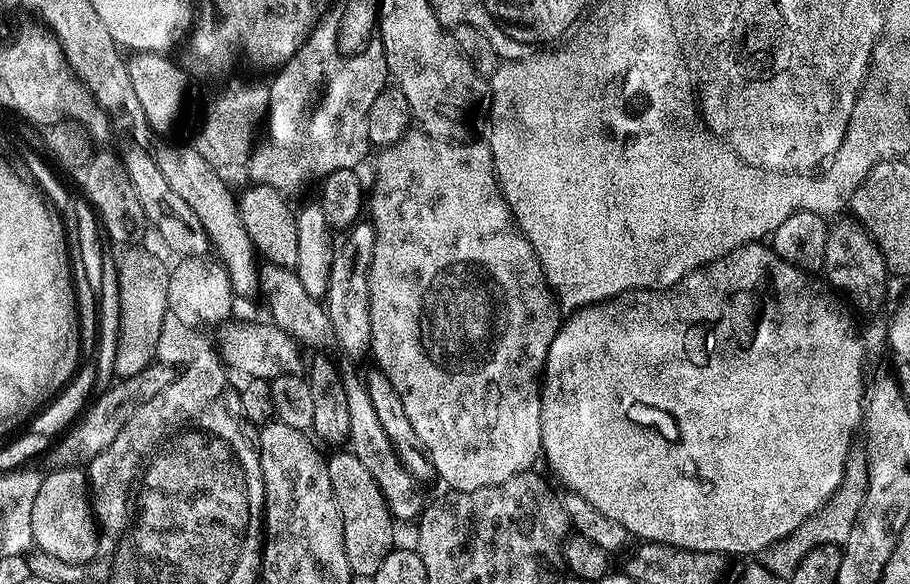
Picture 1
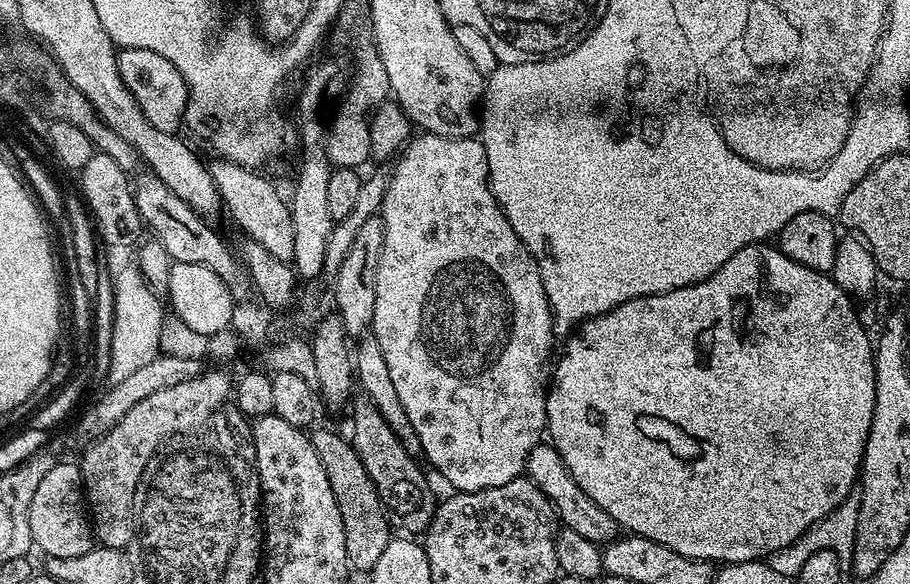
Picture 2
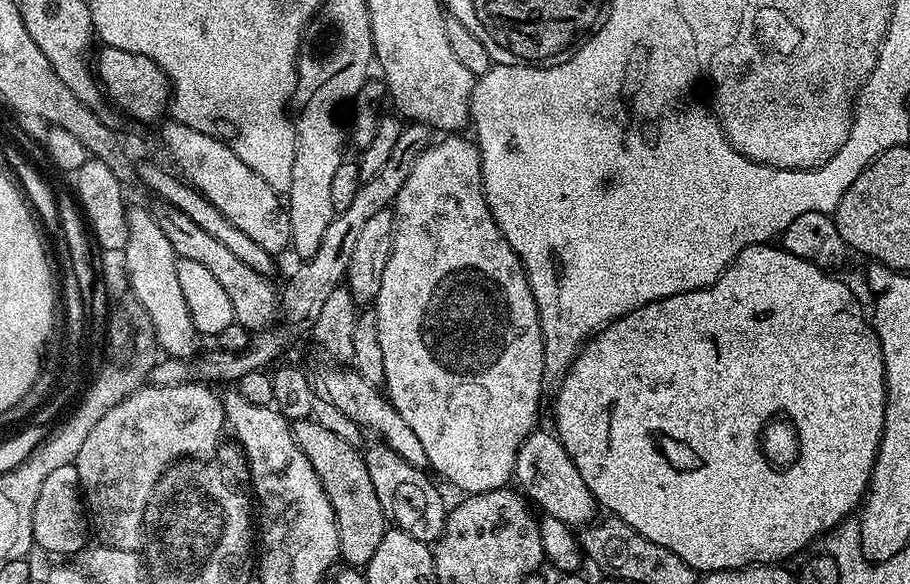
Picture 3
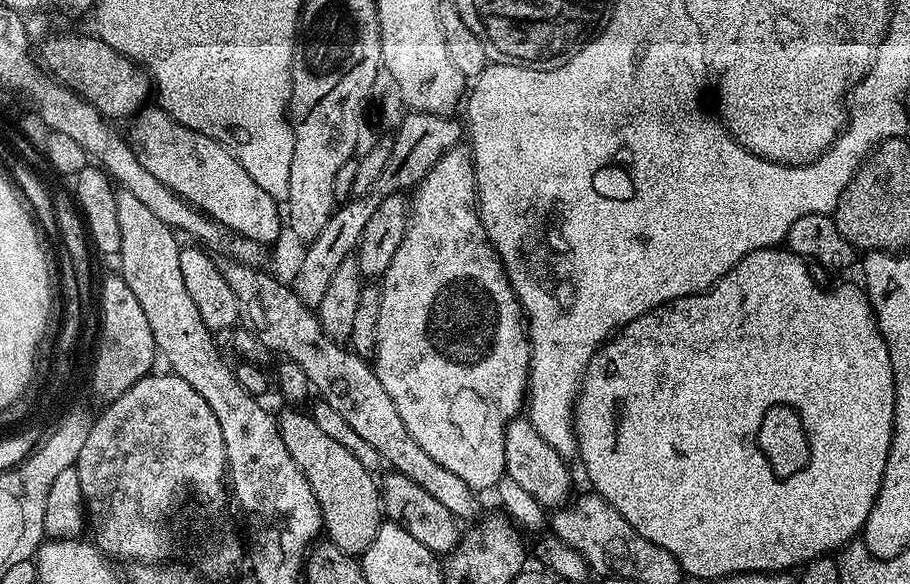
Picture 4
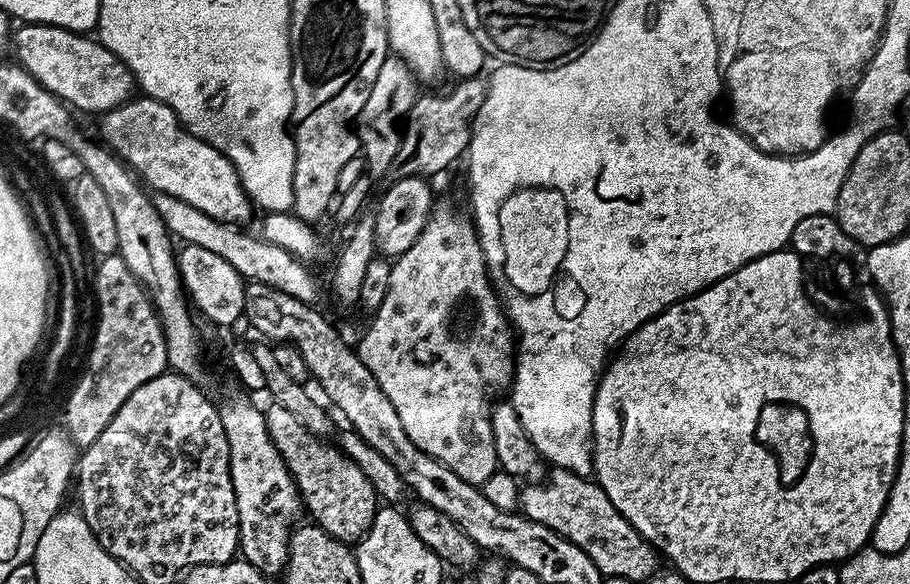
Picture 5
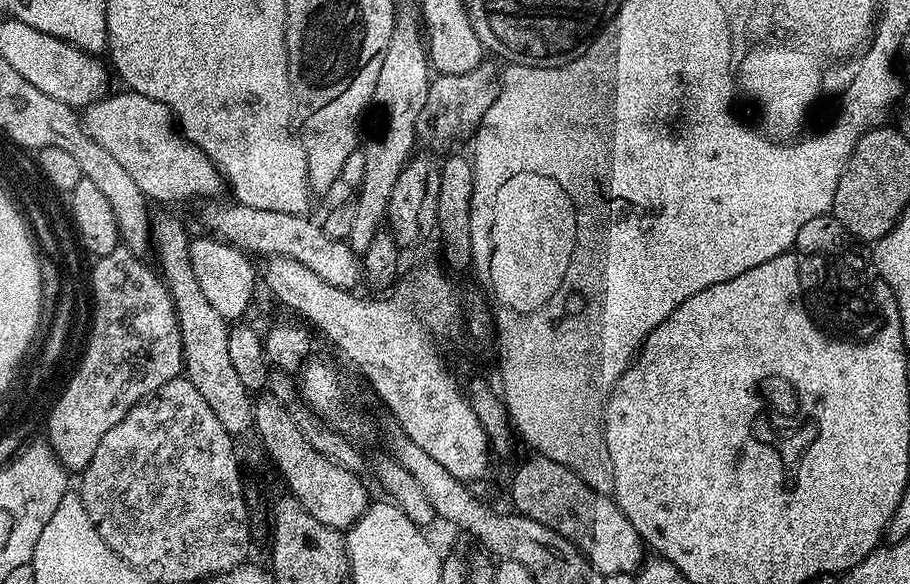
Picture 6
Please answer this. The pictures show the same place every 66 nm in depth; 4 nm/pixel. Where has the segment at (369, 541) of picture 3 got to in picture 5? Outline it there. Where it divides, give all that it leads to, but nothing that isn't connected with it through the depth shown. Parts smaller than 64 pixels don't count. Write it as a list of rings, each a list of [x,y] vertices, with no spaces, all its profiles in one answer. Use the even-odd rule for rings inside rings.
[[[273,402],[268,406],[264,417],[270,438],[296,480],[307,515],[309,512],[316,525],[334,538],[345,542],[360,541],[370,530],[378,511],[378,497],[374,486],[370,486],[370,478],[366,478],[366,474],[362,474],[356,463],[335,443],[324,444],[328,442],[306,430],[285,406]]]

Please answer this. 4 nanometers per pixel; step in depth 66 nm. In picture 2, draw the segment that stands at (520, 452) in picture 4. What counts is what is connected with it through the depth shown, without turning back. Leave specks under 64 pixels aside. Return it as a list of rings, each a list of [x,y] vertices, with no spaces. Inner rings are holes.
[[[551,443],[537,444],[536,449],[529,454],[528,461],[524,464],[524,472],[529,480],[536,483],[538,490],[546,494],[546,498],[555,508],[559,523],[563,527],[569,528],[599,546],[611,544],[621,535],[622,529],[619,522],[610,518],[610,514],[606,514],[606,510],[602,510],[602,506],[598,506],[598,502],[589,498],[582,490],[582,486],[574,482],[570,470],[566,470],[558,450],[553,448]]]

